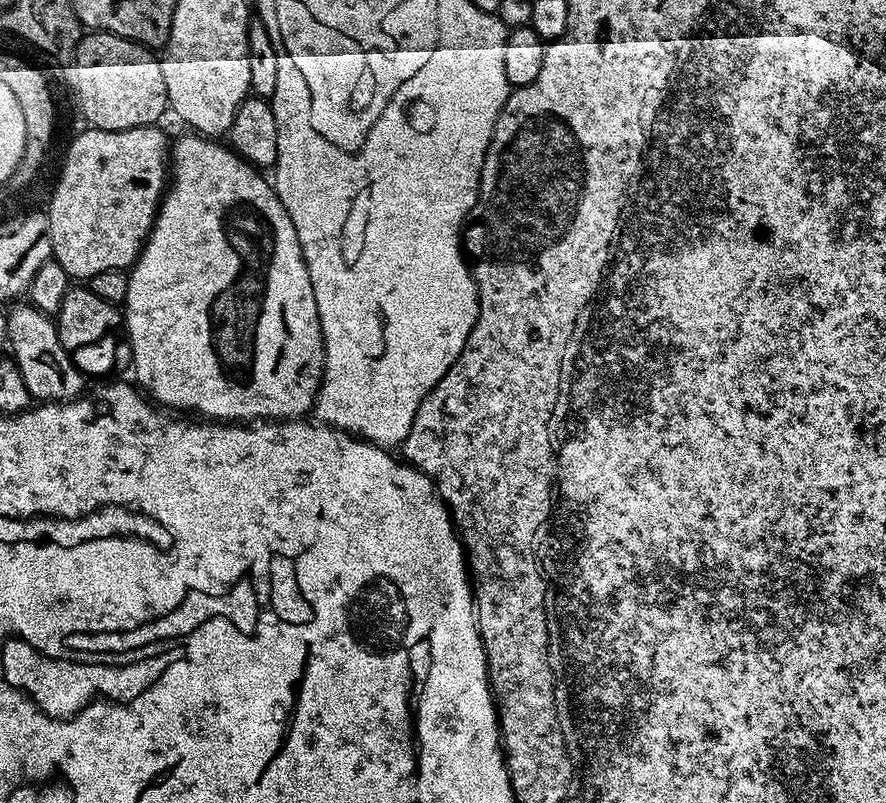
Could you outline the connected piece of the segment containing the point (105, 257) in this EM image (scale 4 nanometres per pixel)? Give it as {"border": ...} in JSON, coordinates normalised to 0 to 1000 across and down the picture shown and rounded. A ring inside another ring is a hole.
{"border":[[[103,157],[96,161],[78,177],[59,250],[52,258],[59,323],[86,351],[98,351],[106,341],[115,341],[115,336],[144,336],[153,328],[172,278],[176,275],[176,260],[187,238],[187,215],[192,209],[192,174],[185,171],[181,157],[132,164]]]}

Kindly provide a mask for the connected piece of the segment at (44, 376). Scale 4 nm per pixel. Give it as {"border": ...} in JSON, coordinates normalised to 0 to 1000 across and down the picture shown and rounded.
{"border":[[[23,377],[17,380],[19,384],[15,389],[8,390],[8,427],[14,433],[12,445],[21,457],[34,493],[45,501],[71,501],[87,497],[94,489],[91,486],[97,473],[86,460],[80,440],[70,431],[63,415],[62,402],[51,389],[36,382],[35,377]]]}

